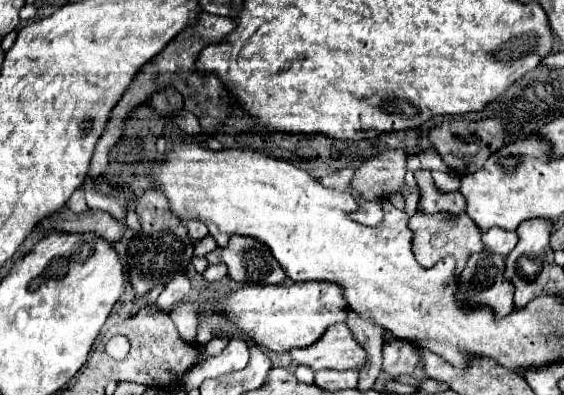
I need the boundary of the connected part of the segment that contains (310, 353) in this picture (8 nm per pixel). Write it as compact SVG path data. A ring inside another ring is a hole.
M335 324L325 330L323 338L315 342L315 346L307 346L303 350L291 350L291 362L309 366L311 370L347 370L347 368L363 368L365 352L351 336L345 324Z

